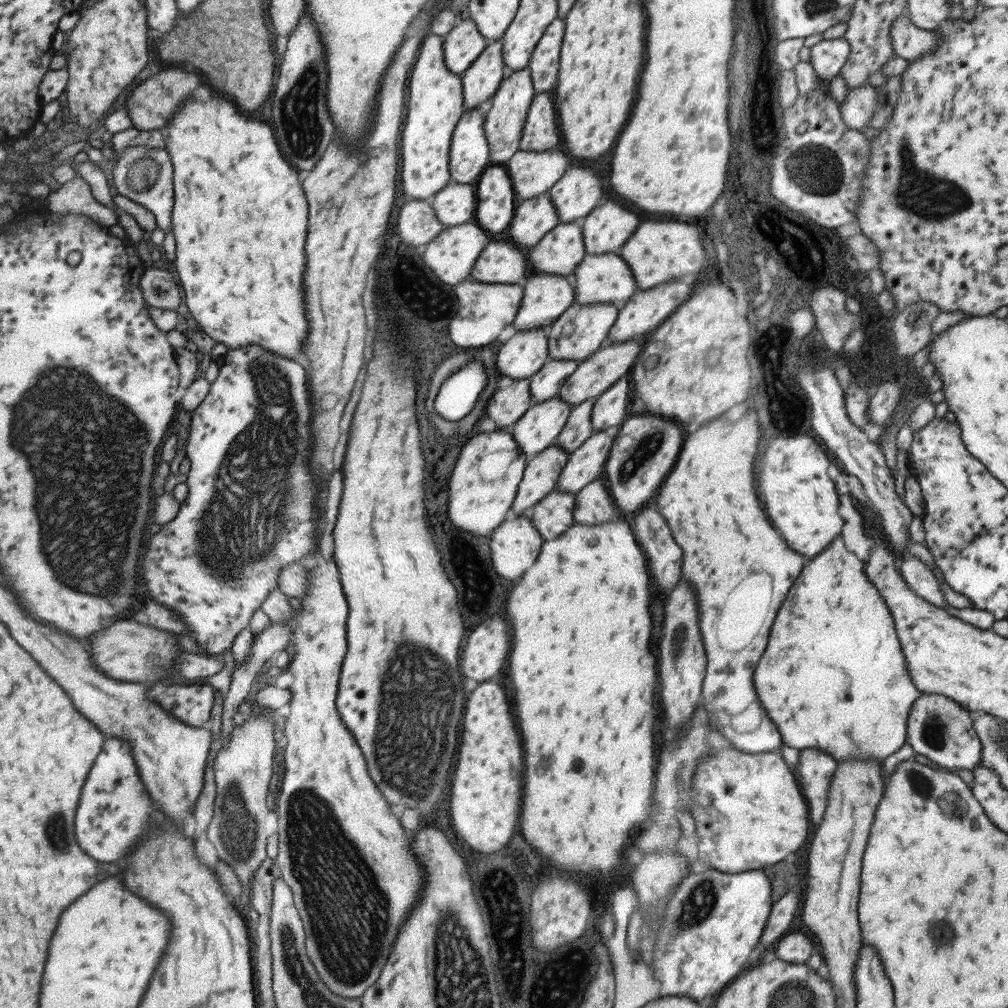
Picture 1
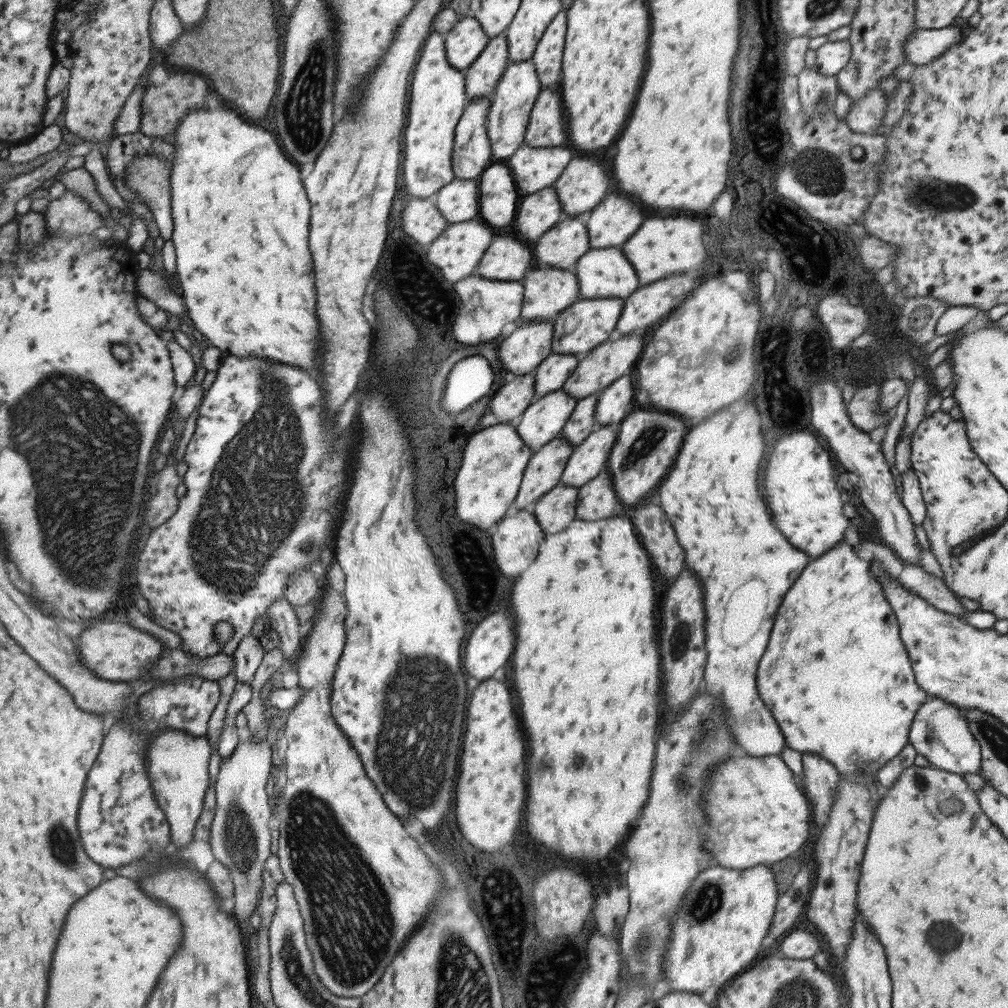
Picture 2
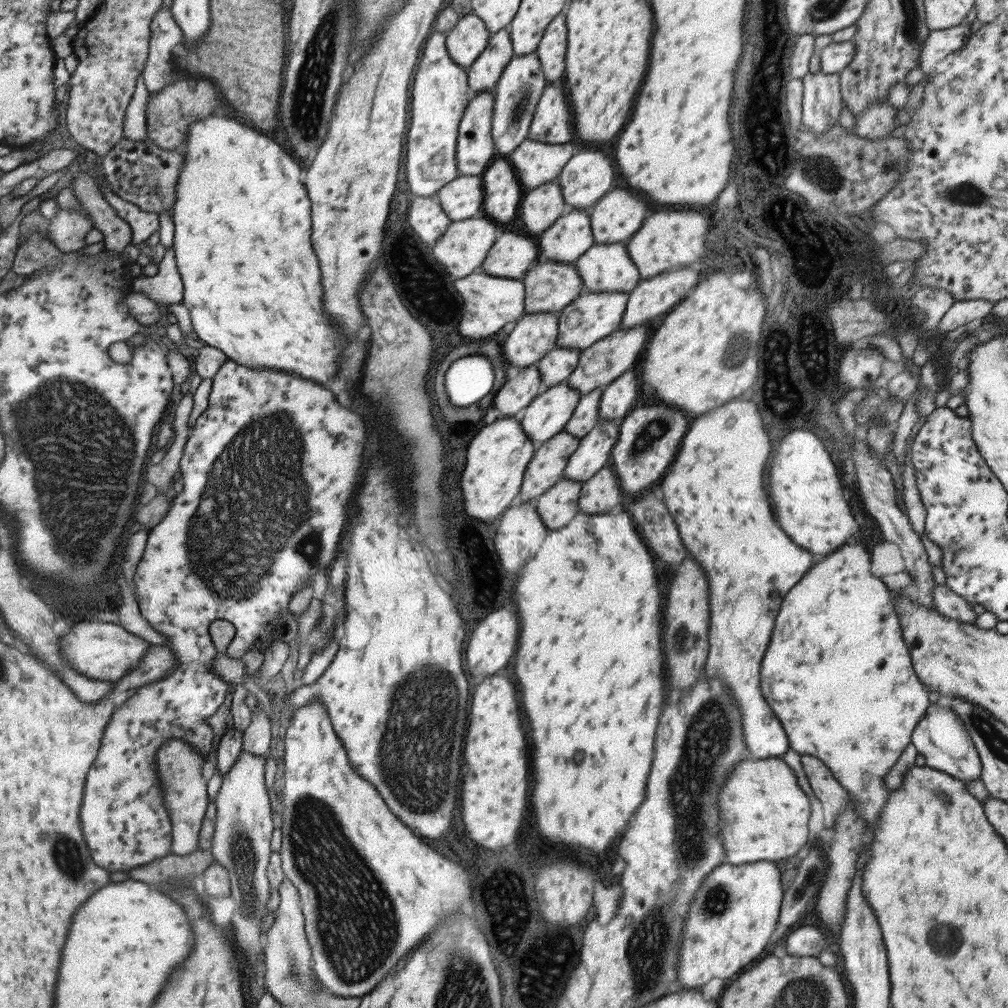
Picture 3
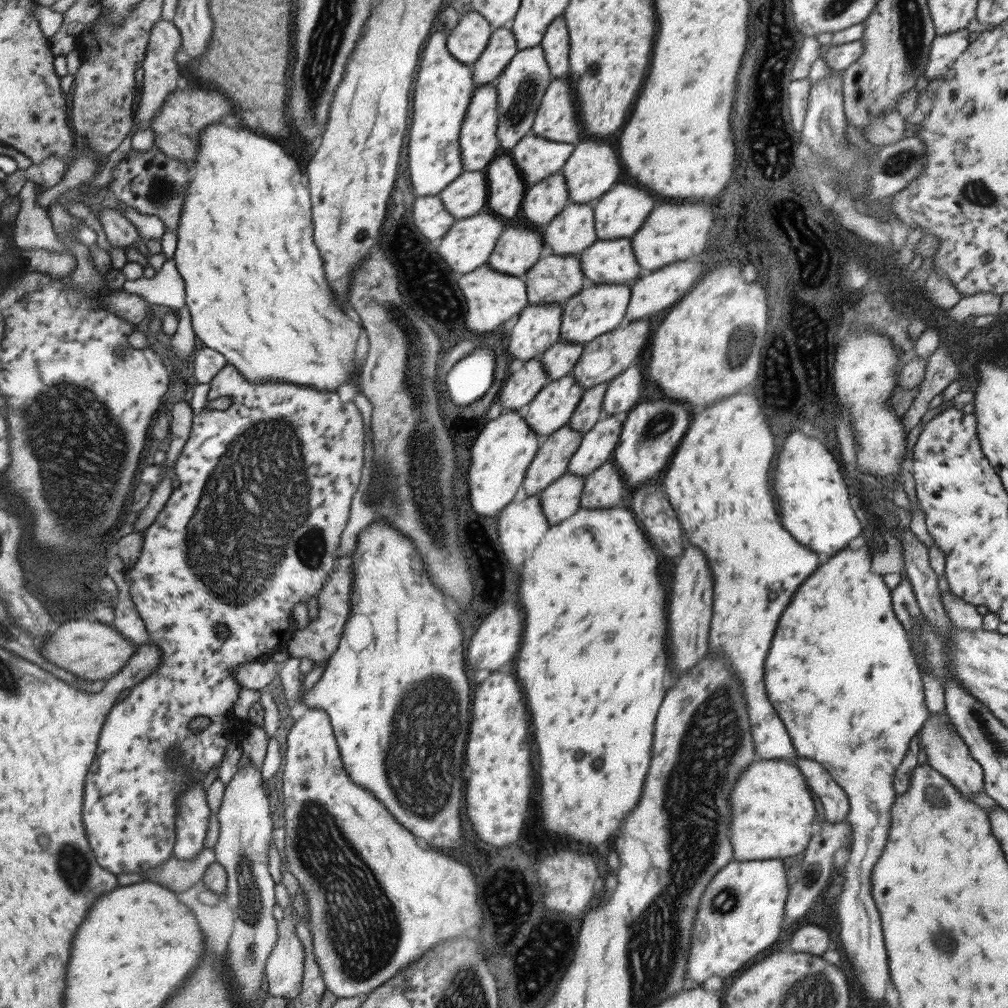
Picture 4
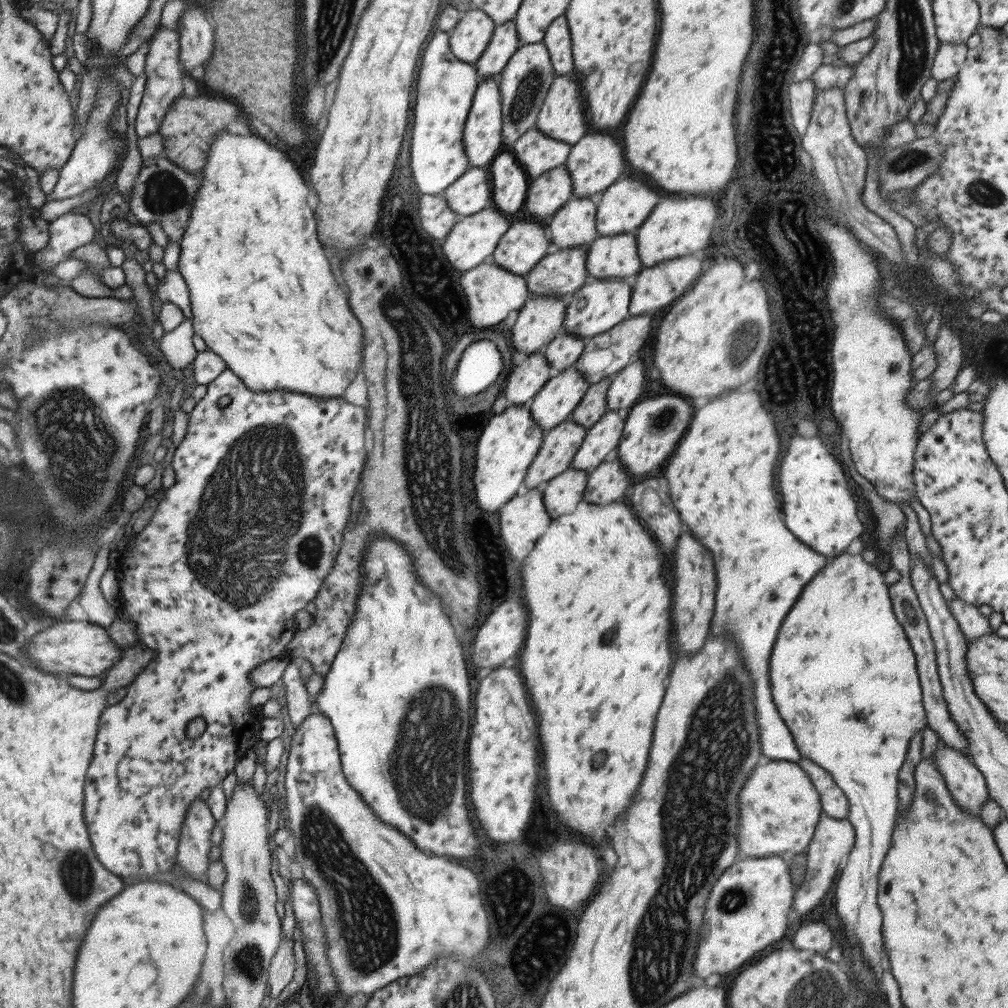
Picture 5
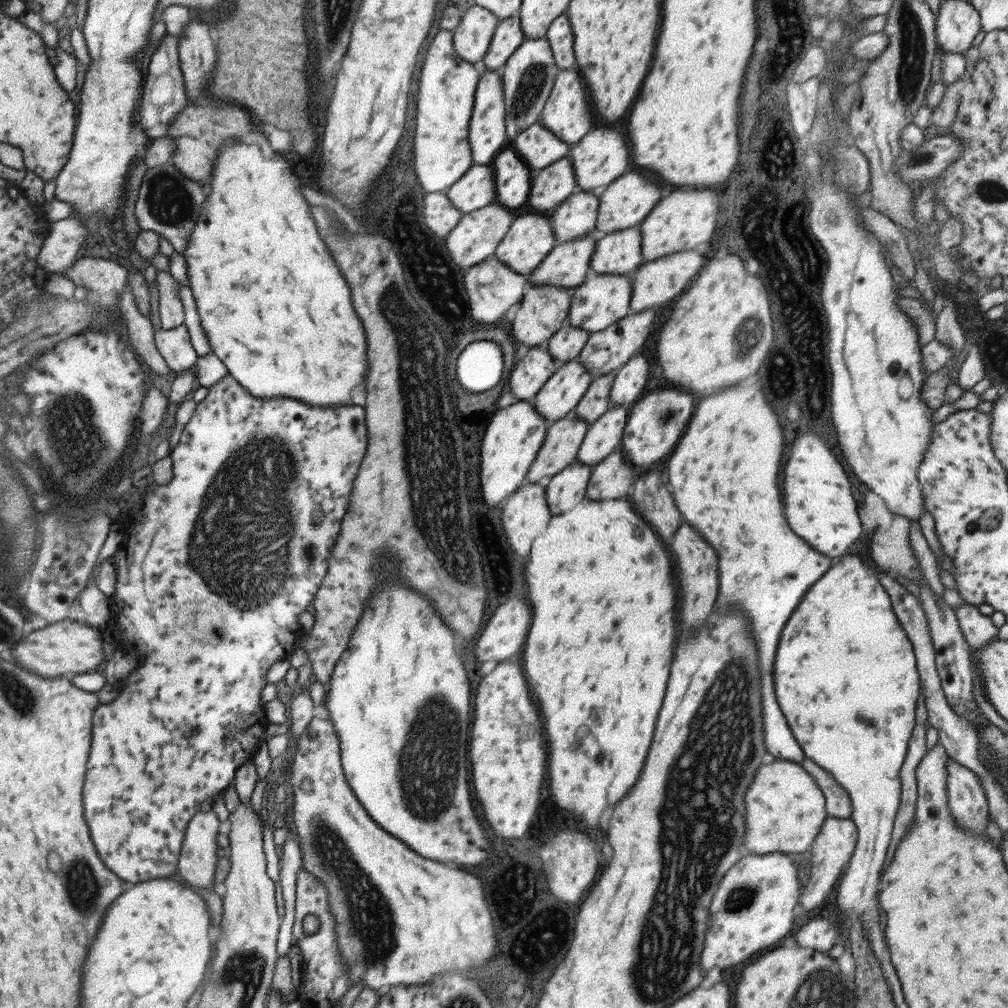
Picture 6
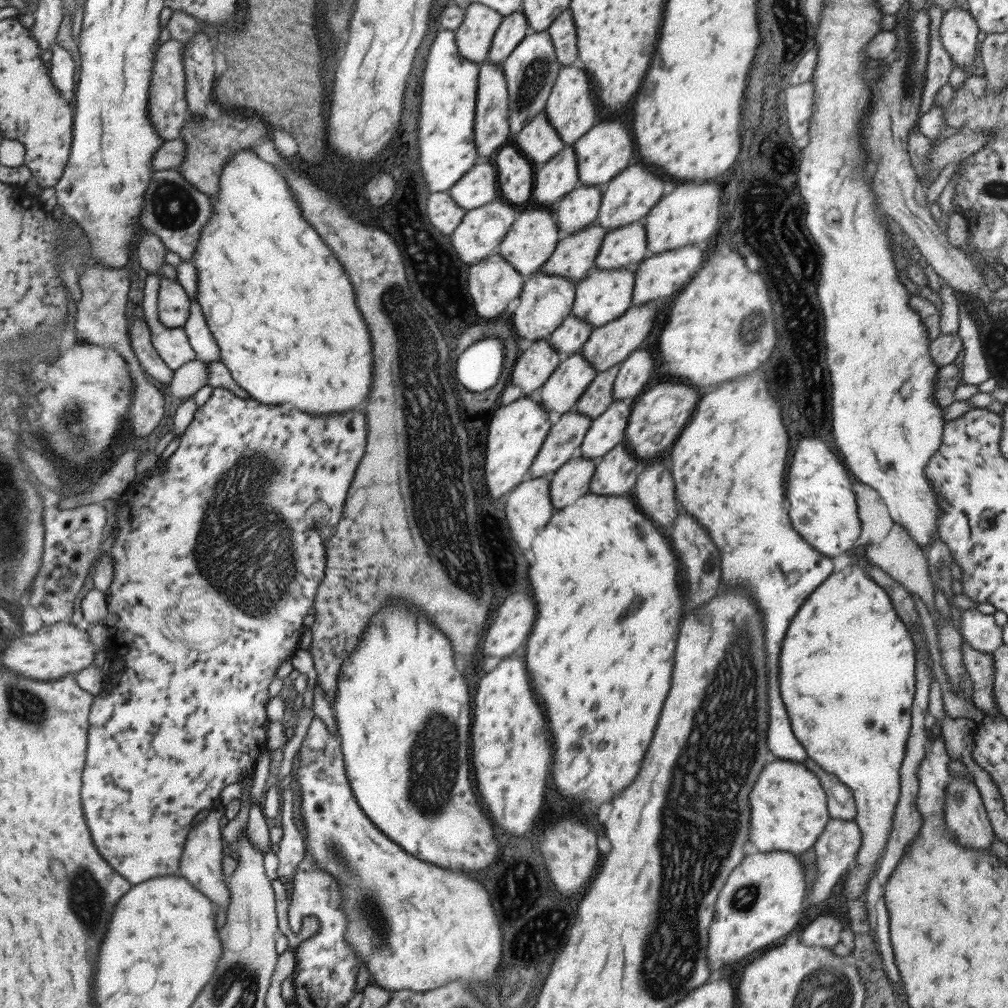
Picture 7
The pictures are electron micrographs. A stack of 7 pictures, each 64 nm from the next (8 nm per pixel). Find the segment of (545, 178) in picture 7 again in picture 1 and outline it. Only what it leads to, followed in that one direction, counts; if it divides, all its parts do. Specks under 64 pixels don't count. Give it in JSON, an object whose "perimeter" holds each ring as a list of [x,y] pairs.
{"perimeter":[[[548,192],[518,202],[507,228],[509,243],[527,252],[558,223],[558,216]]]}

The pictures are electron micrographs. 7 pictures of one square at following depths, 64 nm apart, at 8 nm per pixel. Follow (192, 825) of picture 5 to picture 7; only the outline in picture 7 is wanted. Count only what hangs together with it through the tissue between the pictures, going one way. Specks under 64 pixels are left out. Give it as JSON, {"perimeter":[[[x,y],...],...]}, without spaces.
{"perimeter":[[[217,806],[211,809],[203,820],[190,827],[178,860],[177,873],[185,878],[193,888],[202,892],[213,905],[217,905],[225,912],[229,902],[229,891],[221,870],[221,859],[223,859],[224,854],[223,846],[221,845],[219,819],[222,814],[220,807]]]}

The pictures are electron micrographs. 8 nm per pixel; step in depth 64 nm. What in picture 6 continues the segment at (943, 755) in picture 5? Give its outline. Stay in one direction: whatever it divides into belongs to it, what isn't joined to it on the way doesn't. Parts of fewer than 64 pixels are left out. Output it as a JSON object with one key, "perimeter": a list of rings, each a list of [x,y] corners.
{"perimeter":[[[951,757],[944,762],[947,806],[954,821],[960,826],[985,835],[988,816],[987,799],[979,778],[965,765]]]}

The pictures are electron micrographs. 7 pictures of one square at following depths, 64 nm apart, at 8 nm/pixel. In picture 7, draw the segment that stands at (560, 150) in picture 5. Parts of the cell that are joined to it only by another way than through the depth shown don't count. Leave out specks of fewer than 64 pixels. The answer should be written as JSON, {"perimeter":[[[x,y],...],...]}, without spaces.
{"perimeter":[[[544,110],[517,133],[513,144],[534,167],[551,160],[565,145],[548,123]]]}

